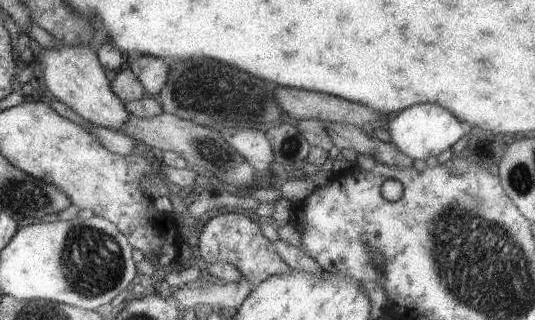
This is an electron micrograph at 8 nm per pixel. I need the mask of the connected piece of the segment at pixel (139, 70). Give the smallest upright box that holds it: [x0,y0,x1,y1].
[128,54,172,93]

